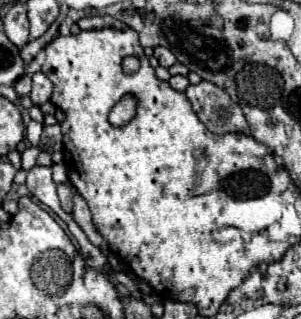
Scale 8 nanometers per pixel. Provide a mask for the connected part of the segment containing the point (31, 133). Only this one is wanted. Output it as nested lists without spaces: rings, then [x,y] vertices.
[[[34,120],[28,122],[28,126],[26,126],[26,140],[28,140],[32,146],[36,146],[36,144],[40,142],[42,128],[44,128],[44,126],[42,126],[40,122],[34,122]]]

